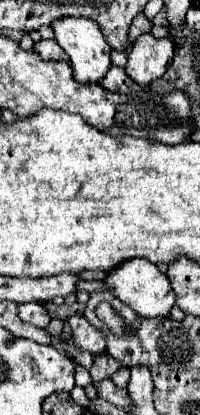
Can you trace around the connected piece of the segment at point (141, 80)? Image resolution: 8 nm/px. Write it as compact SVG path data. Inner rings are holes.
M150 33L138 37L128 53L126 73L132 81L146 87L160 79L174 57L174 43L166 39L156 39Z

